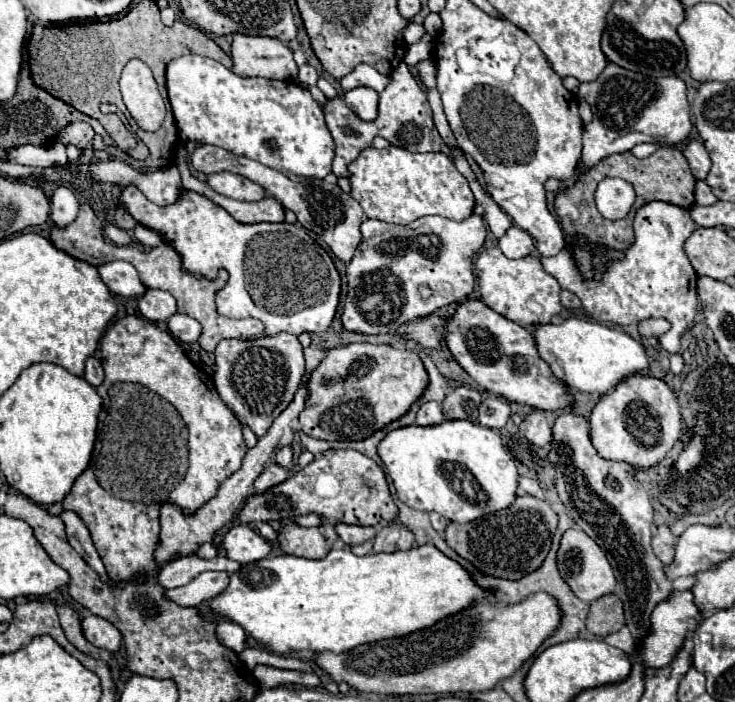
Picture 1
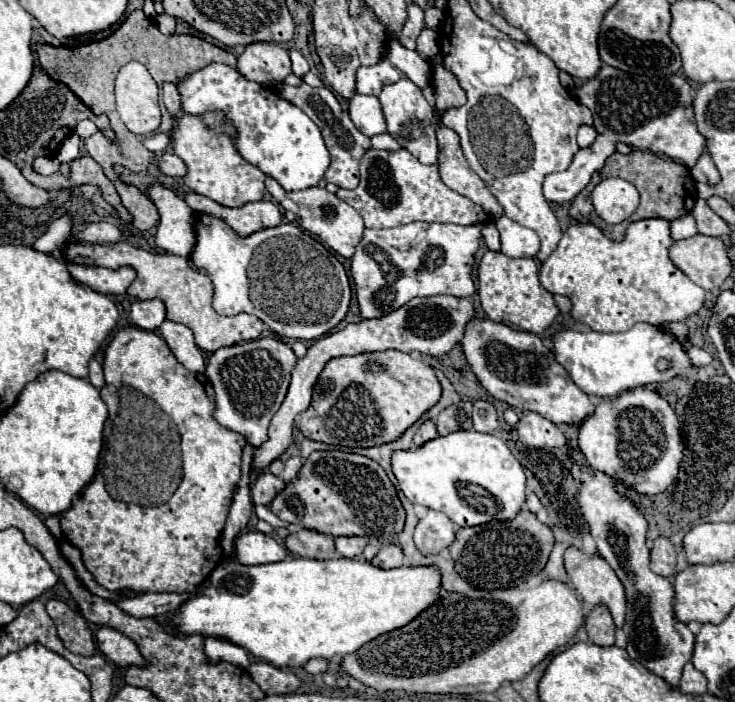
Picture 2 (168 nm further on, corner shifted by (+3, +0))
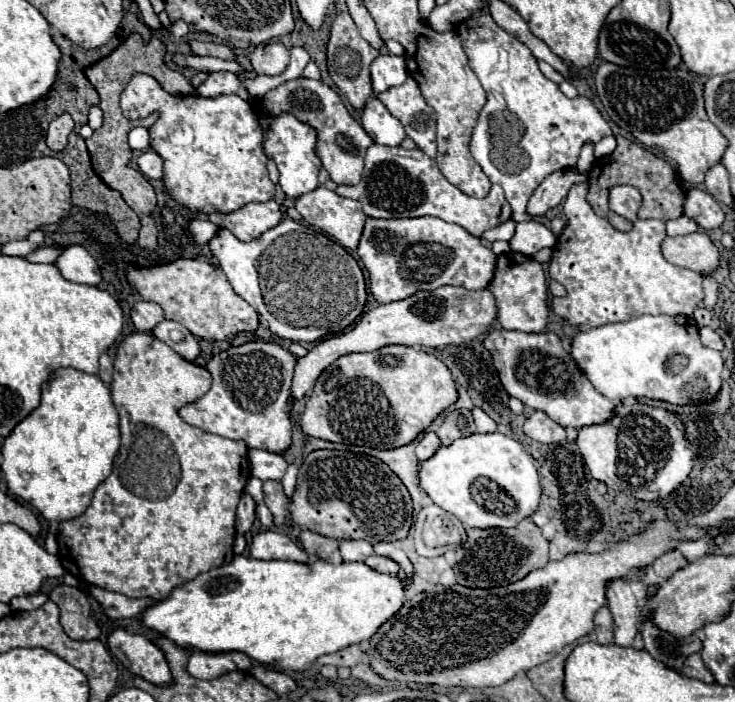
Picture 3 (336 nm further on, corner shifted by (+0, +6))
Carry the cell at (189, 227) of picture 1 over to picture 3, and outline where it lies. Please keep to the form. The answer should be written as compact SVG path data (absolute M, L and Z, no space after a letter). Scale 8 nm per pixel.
M289 217L249 243L239 241L229 229L219 229L217 237L209 241L209 249L217 257L219 267L227 275L233 291L257 309L257 313L269 323L269 331L281 339L313 343L329 333L343 331L361 315L365 307L365 277L357 261L321 231L309 229Z

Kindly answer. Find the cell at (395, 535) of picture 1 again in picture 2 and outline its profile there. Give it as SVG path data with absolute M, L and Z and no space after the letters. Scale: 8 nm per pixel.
M384 545L370 563L374 563L376 567L382 567L382 569L394 569L394 567L402 567L406 561L404 561L404 553L398 545Z

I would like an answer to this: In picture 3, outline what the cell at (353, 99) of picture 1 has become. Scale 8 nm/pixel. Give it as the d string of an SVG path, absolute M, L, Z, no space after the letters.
M371 97L365 103L361 111L361 125L367 135L381 145L397 147L405 139L403 125L387 111L387 107L377 97Z

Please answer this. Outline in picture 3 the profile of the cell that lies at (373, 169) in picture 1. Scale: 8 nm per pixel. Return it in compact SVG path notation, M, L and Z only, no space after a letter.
M373 143L367 149L361 181L357 185L339 185L335 193L341 197L361 201L363 213L367 217L393 219L393 217L433 215L441 217L443 221L461 225L471 235L481 235L483 231L497 227L511 217L509 203L505 201L503 189L499 185L493 185L491 193L483 199L469 197L455 185L451 185L437 169L437 163L429 159L421 149L403 149L379 143Z

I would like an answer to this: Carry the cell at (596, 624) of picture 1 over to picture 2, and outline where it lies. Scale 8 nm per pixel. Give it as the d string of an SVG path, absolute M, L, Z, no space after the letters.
M596 605L586 615L586 631L592 643L596 645L614 645L614 621L610 611L604 605Z

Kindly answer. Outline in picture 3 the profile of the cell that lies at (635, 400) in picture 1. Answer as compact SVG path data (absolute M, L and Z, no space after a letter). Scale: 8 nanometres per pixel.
M639 401L617 405L613 417L605 423L581 427L575 443L595 479L635 499L657 501L667 497L687 479L693 467L693 455L679 417Z

